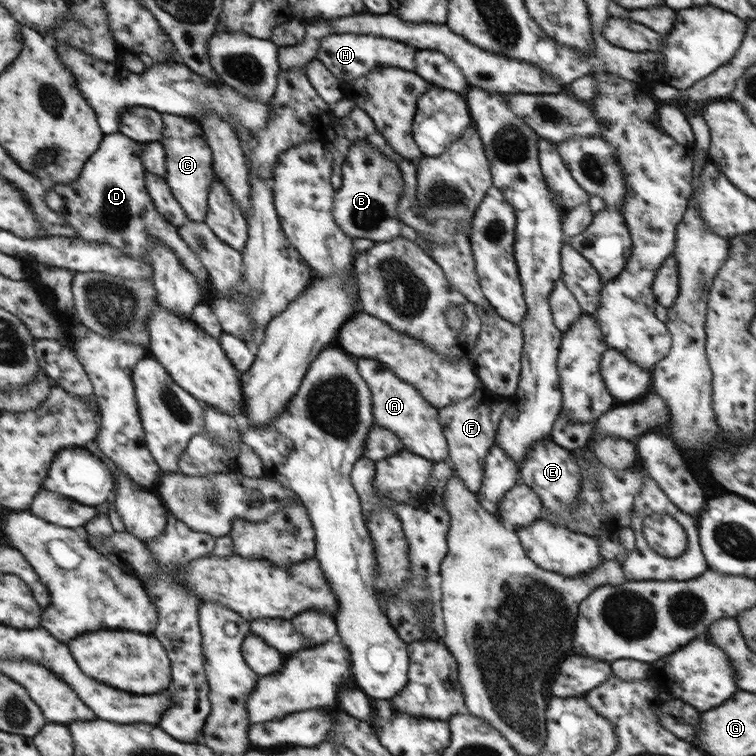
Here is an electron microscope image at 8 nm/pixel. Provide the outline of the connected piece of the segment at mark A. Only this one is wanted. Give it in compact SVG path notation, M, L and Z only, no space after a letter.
M359 357L358 367L368 388L371 388L375 425L382 425L396 433L410 452L418 453L432 461L447 461L450 445L439 420L439 409L432 405L414 385L408 384L397 374L392 373L387 364Z

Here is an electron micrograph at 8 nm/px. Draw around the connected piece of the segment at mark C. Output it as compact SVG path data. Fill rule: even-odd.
M163 113L163 145L166 155L166 181L171 187L175 199L187 211L192 221L202 222L207 218L207 200L211 192L211 184L216 178L214 174L214 153L207 143L203 128L198 120L190 117Z

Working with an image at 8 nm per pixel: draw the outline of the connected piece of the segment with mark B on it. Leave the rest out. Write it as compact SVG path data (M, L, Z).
M357 142L350 147L341 169L343 183L335 191L334 217L344 234L350 239L364 238L375 243L390 242L402 236L398 204L404 179L399 165L378 148L372 148L369 142Z

